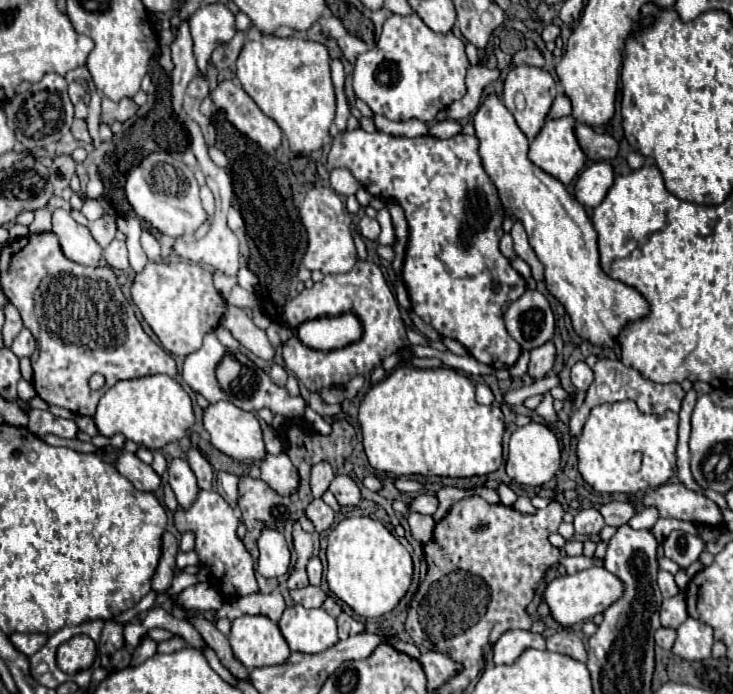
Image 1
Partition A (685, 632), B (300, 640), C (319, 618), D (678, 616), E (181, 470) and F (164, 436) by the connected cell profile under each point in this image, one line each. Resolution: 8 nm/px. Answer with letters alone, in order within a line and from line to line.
A
B C
D
E
F

